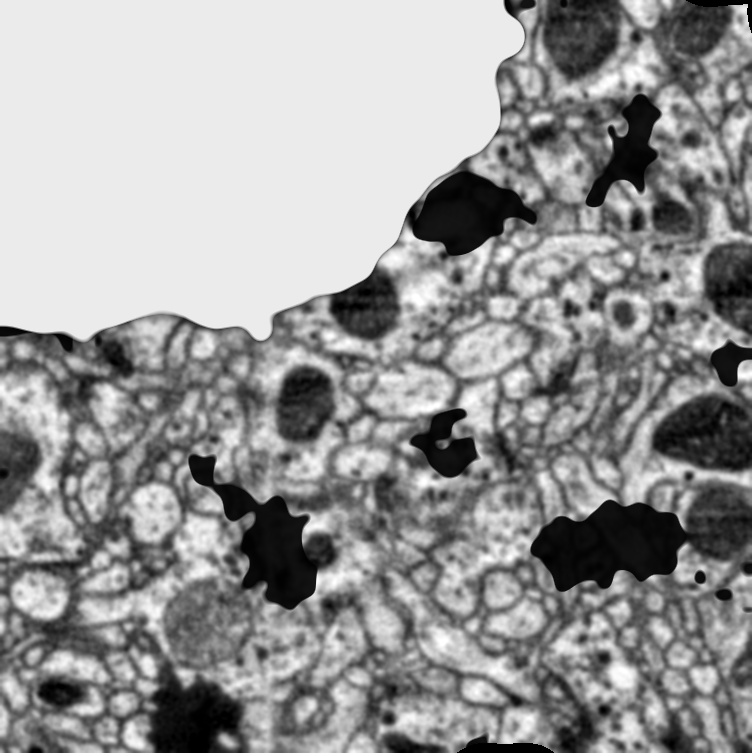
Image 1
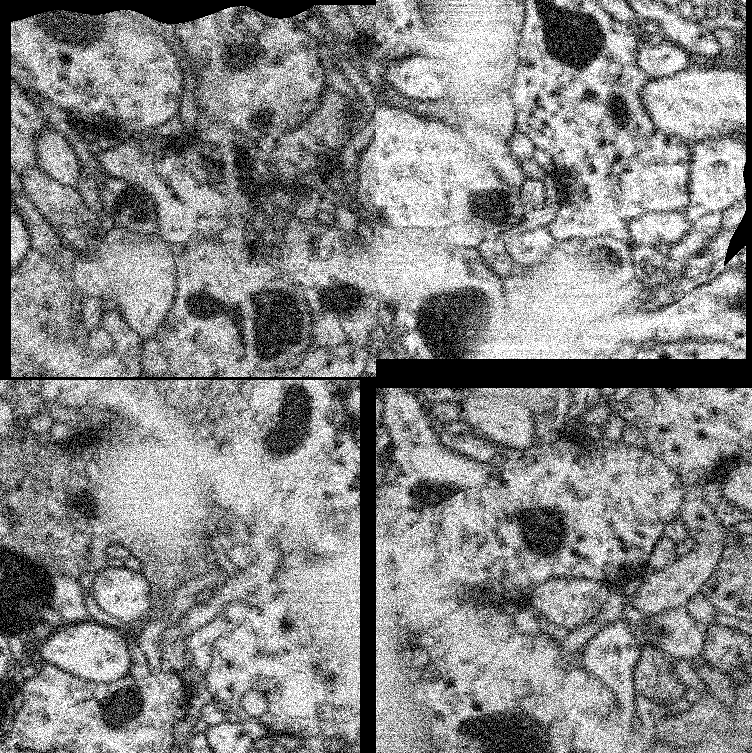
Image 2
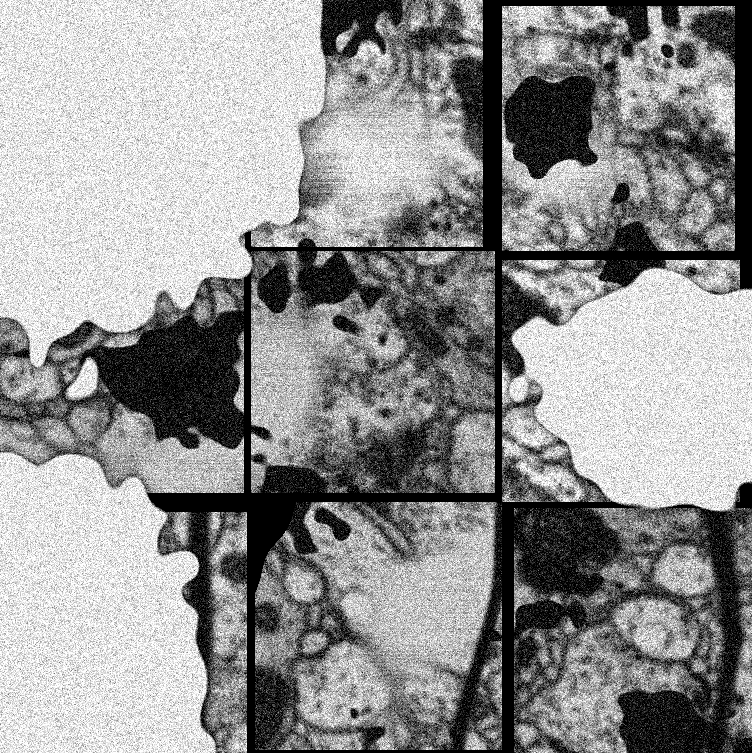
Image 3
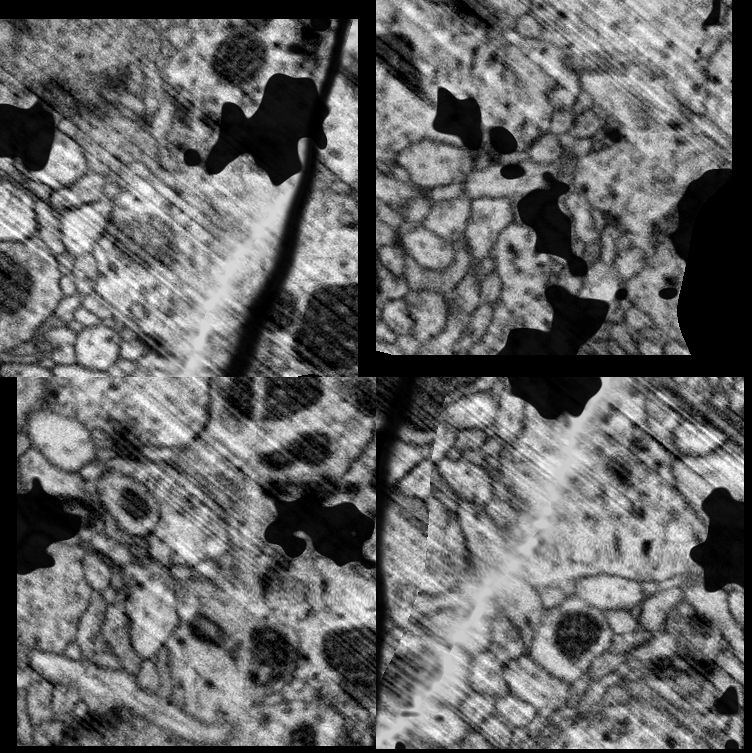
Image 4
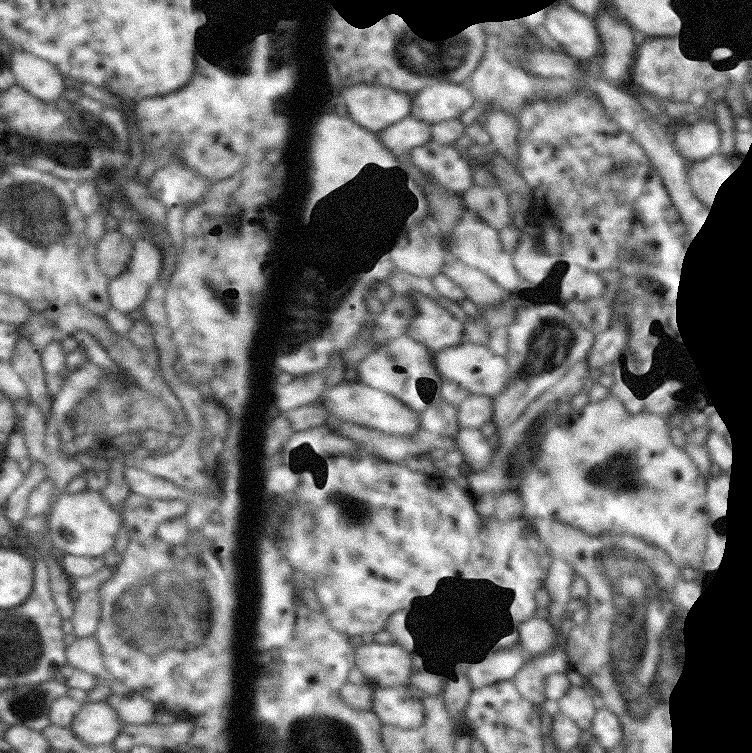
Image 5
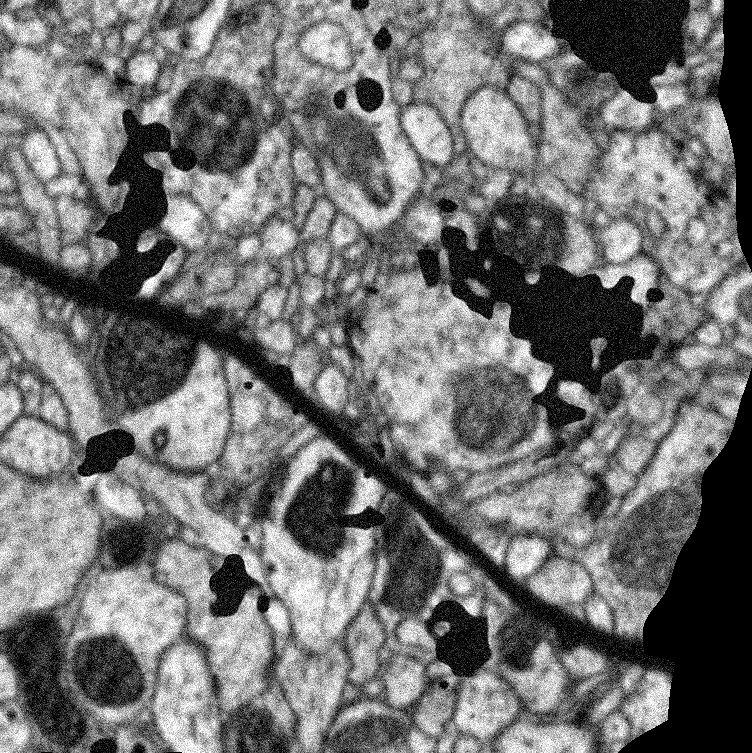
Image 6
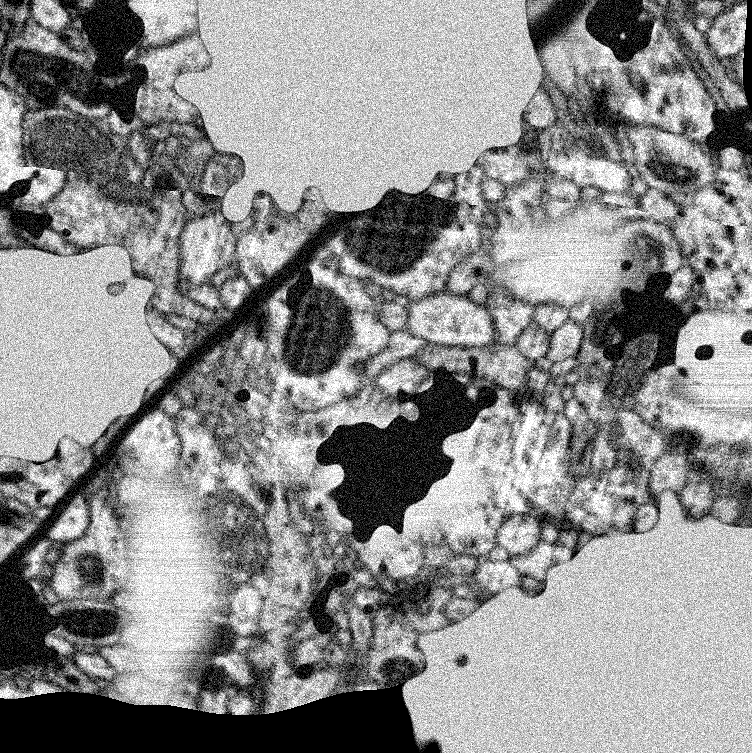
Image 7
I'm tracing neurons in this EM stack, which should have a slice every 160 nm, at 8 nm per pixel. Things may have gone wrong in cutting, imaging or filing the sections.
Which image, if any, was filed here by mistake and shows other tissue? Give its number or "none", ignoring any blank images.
6

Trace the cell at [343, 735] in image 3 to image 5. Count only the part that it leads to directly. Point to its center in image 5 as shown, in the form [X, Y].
[32, 247]

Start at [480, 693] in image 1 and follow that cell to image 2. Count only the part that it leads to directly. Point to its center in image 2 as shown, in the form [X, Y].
[579, 688]

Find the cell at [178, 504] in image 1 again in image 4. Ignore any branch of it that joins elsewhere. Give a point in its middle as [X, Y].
[54, 159]

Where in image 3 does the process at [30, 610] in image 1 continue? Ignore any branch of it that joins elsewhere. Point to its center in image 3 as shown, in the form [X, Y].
[664, 633]

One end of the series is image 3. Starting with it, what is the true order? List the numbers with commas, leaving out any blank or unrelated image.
3, 2, 4, 5, 7, 1

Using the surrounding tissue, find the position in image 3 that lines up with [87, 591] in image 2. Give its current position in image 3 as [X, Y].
[656, 561]

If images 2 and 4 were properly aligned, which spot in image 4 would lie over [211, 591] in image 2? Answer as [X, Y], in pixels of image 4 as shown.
[142, 177]

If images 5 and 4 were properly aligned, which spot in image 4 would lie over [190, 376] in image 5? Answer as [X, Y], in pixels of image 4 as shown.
[196, 732]

